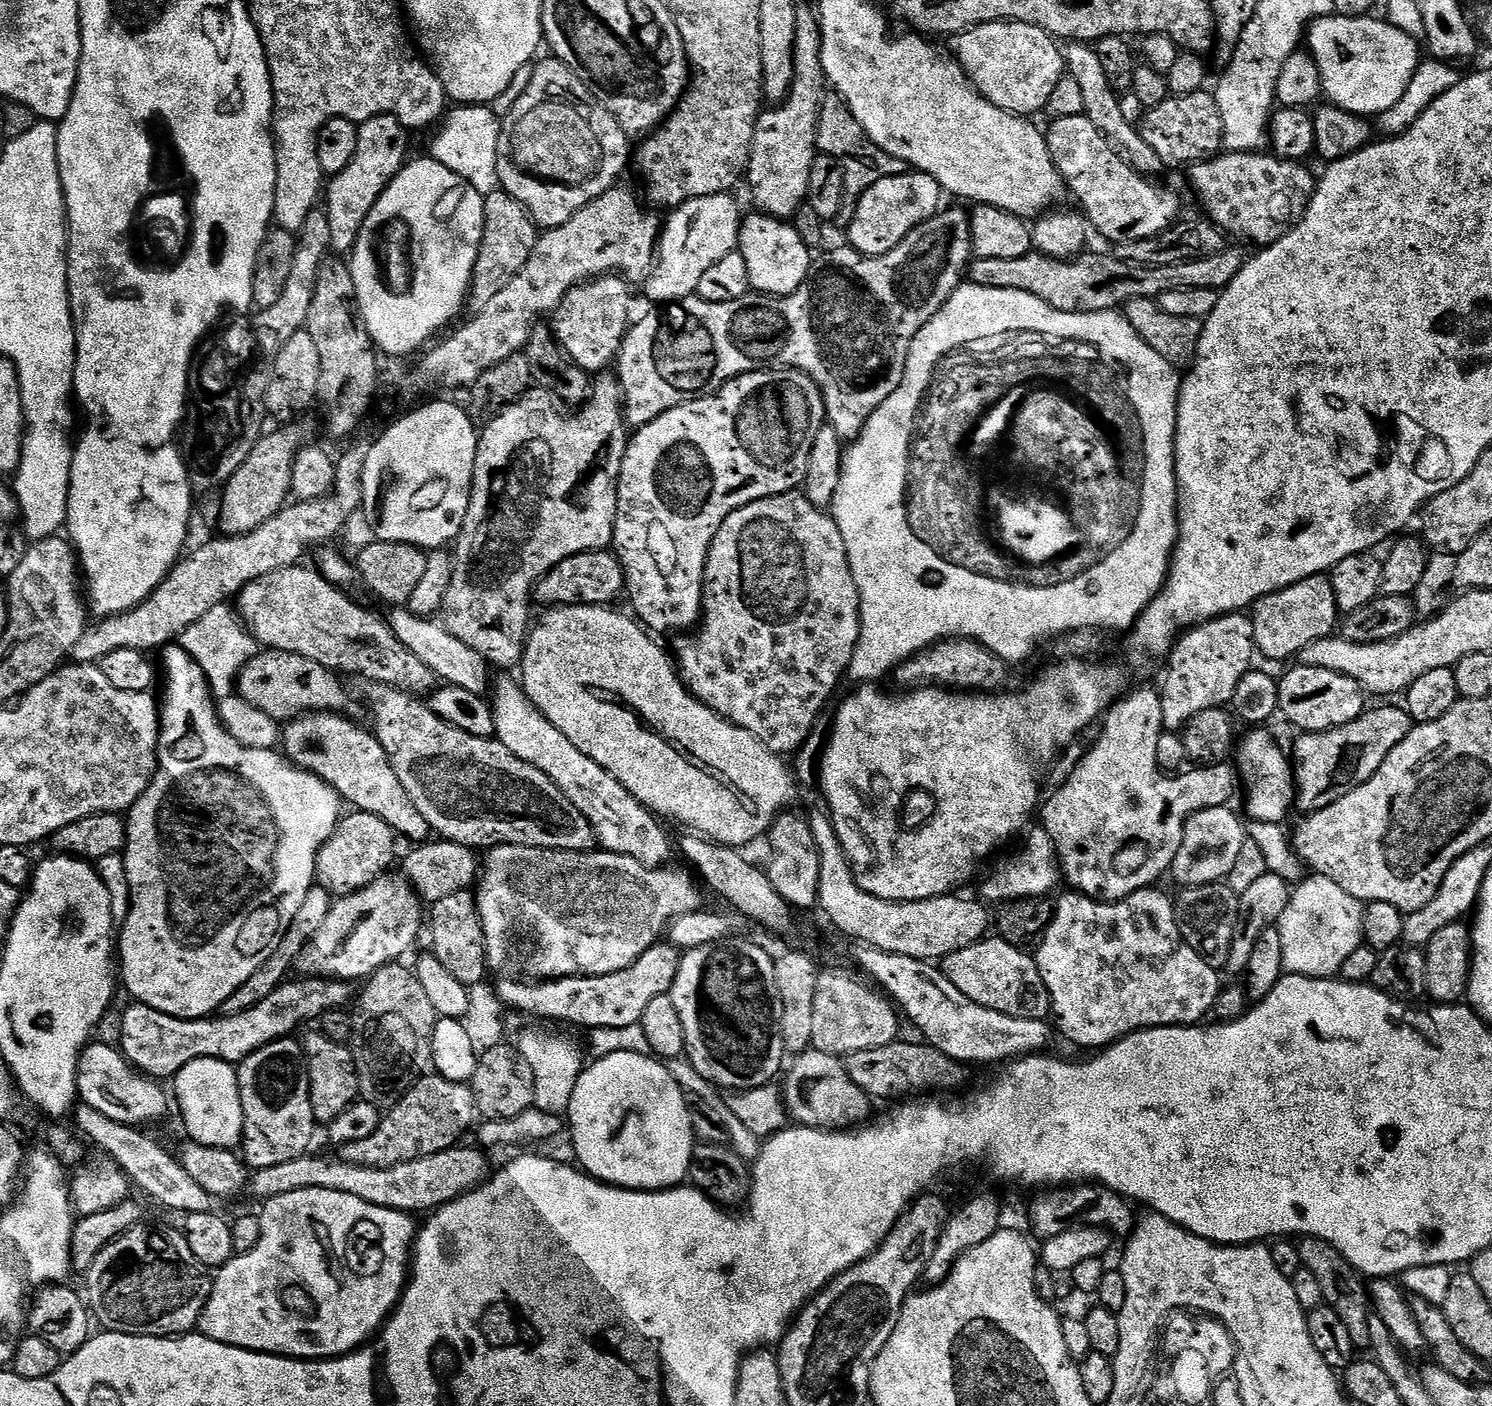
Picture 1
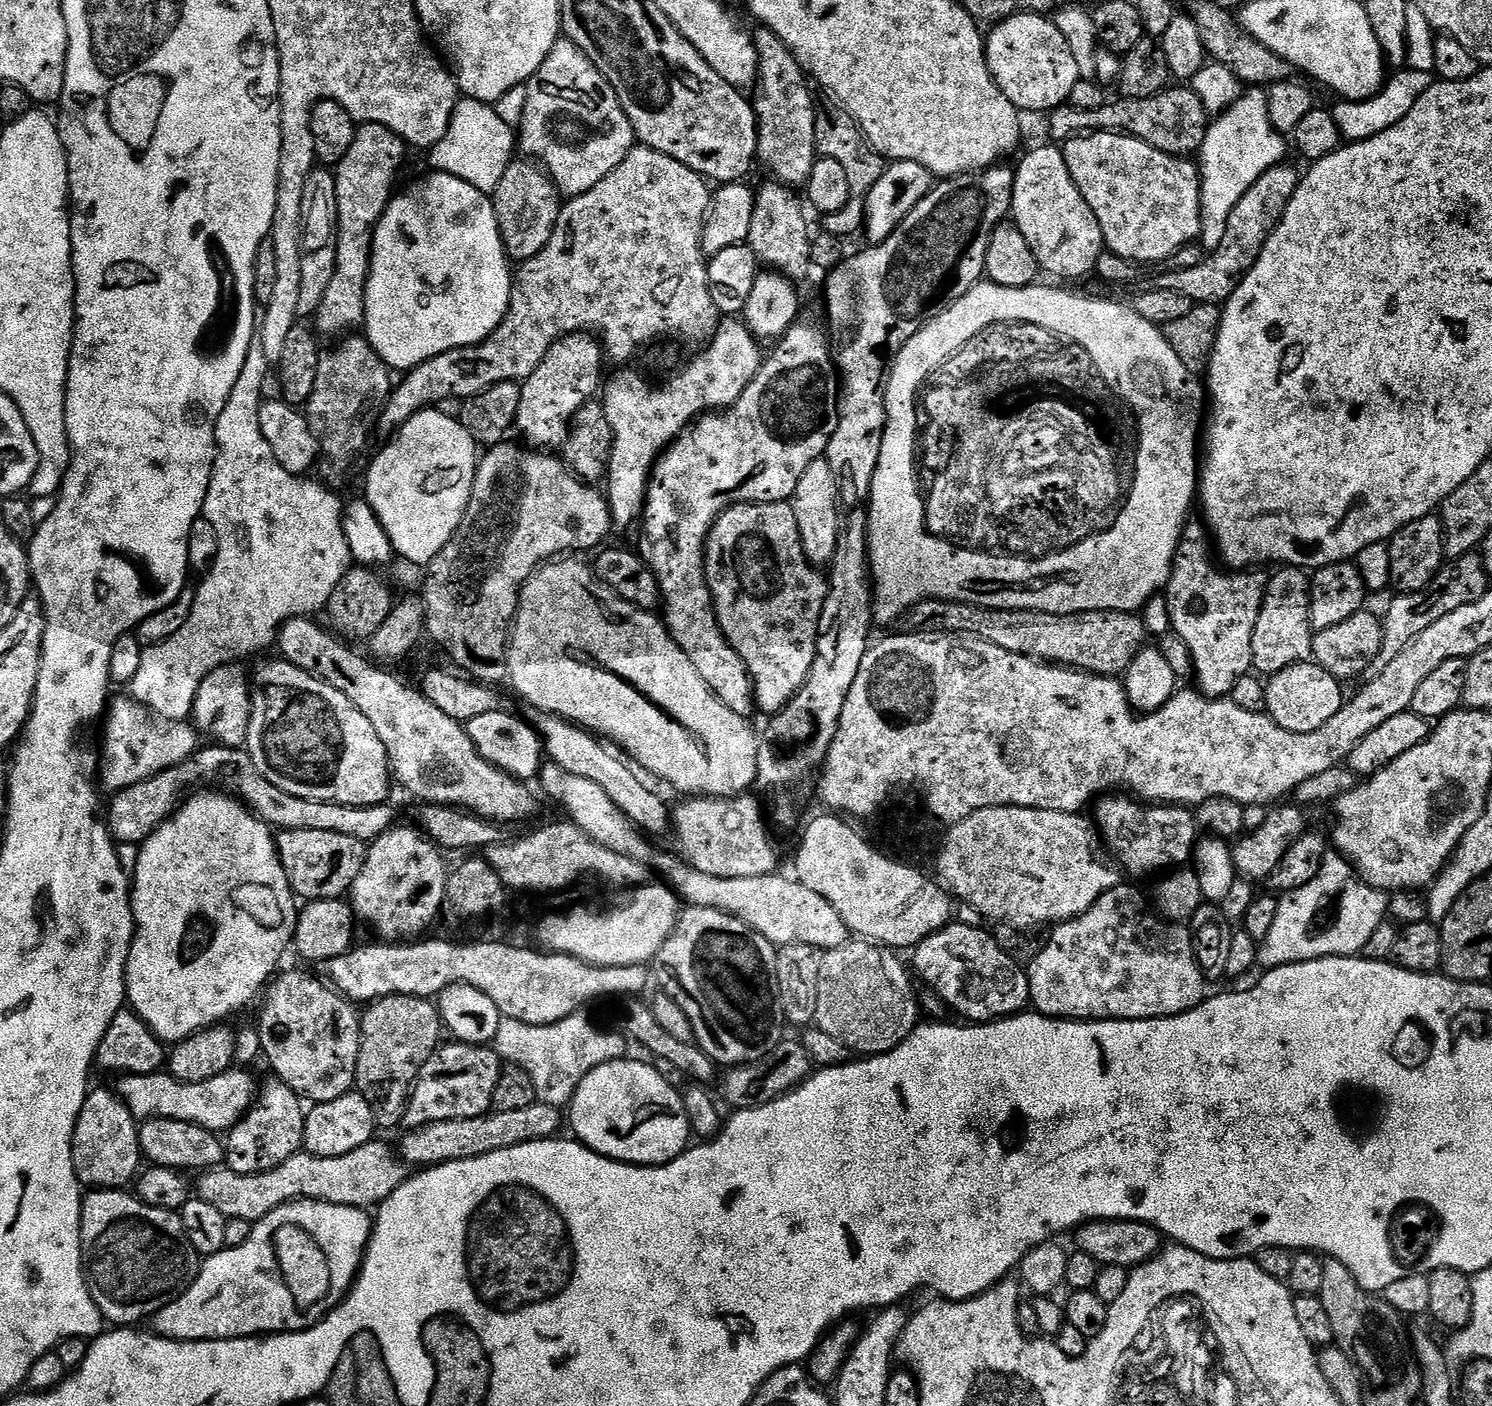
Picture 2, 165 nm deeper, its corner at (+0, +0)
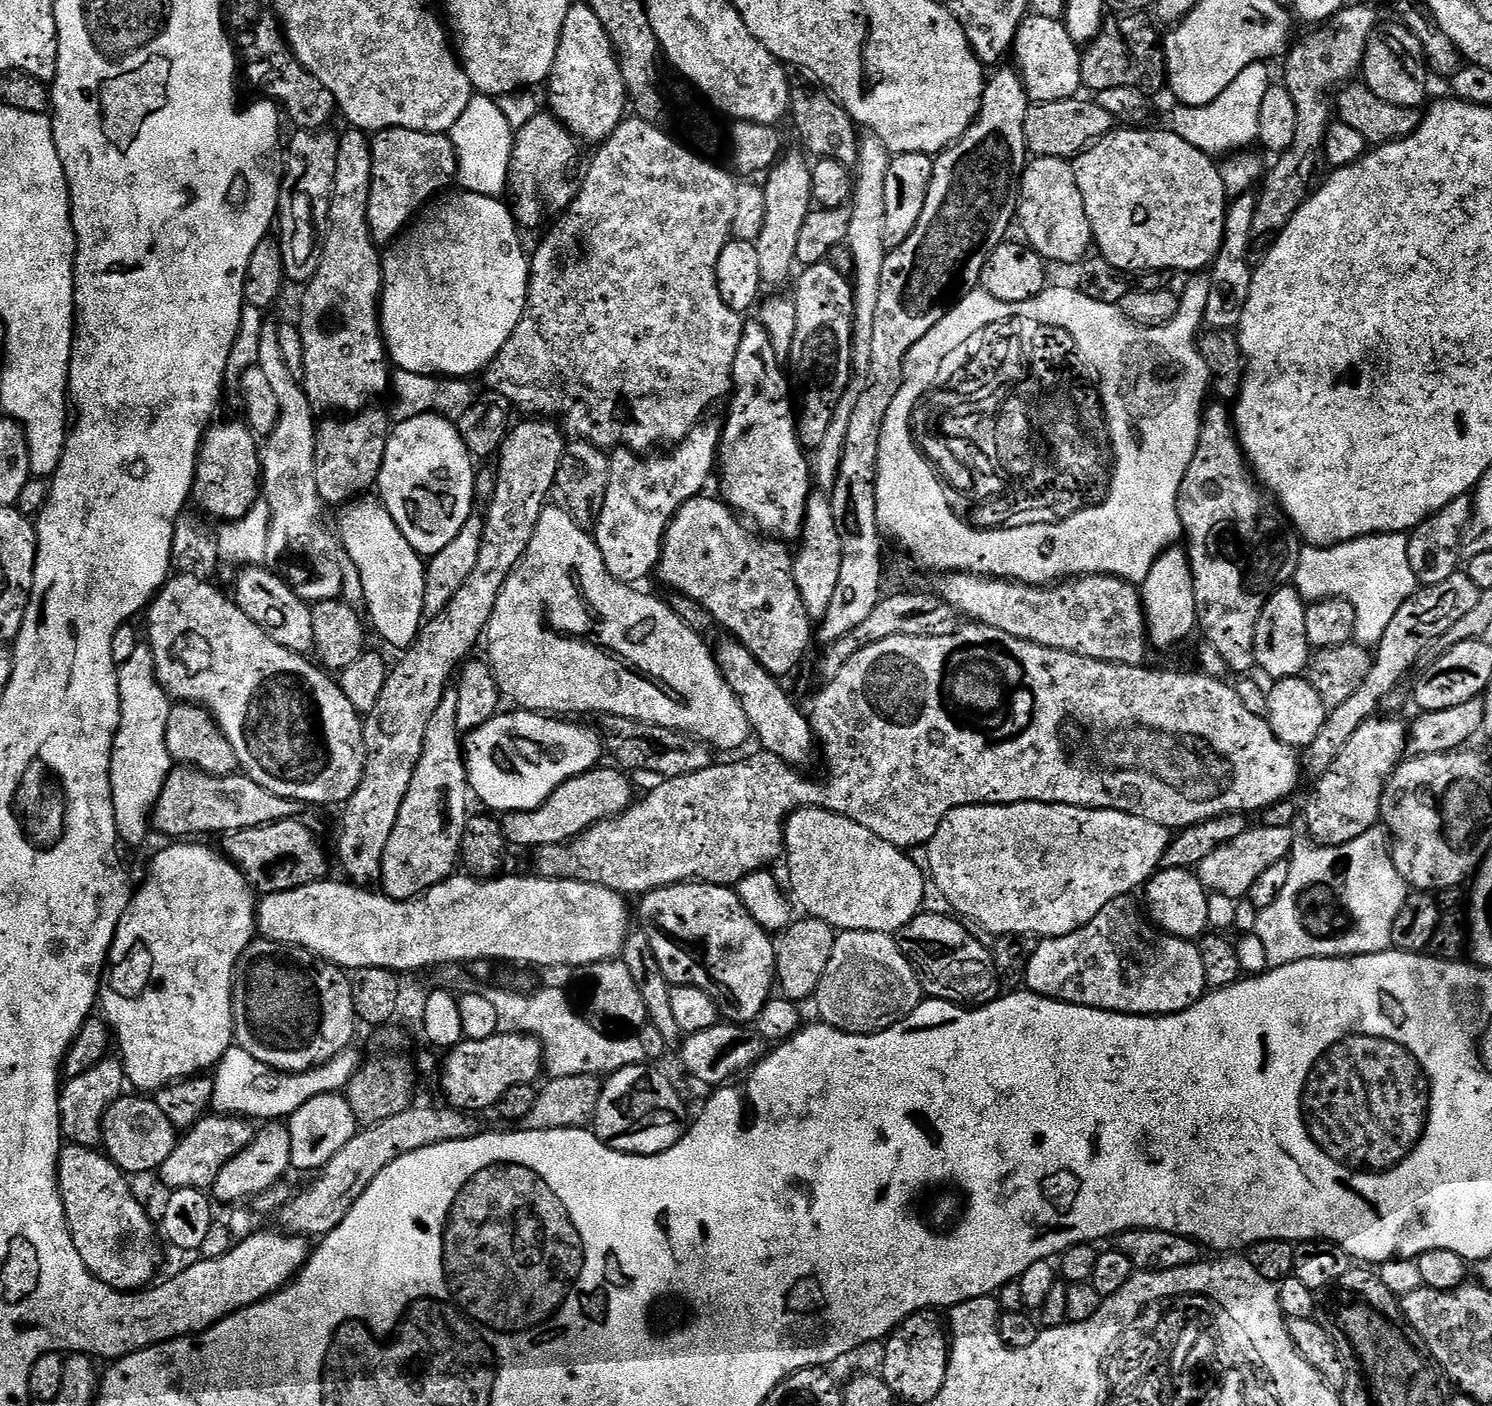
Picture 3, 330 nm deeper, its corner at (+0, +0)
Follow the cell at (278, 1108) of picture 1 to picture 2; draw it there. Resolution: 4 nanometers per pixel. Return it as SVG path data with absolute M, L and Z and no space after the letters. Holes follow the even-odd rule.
M278 1078L259 1085L256 1101L248 1113L227 1133L224 1154L227 1167L238 1174L258 1174L282 1166L286 1158L304 1147L305 1105L302 1097Z

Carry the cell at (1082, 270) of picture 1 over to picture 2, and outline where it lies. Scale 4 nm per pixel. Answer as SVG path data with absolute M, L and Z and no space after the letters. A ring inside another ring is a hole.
M1288 162L1268 168L1266 174L1262 174L1262 178L1258 178L1258 182L1254 182L1254 186L1250 186L1242 198L1238 198L1238 206L1230 210L1230 222L1226 222L1226 234L1222 234L1222 242L1218 242L1218 246L1211 249L1201 263L1192 269L1165 271L1164 276L1154 280L1155 287L1186 294L1193 305L1227 304L1234 290L1238 290L1243 282L1245 274L1258 262L1270 234L1280 225L1286 206L1300 185L1300 177L1301 173L1295 172Z

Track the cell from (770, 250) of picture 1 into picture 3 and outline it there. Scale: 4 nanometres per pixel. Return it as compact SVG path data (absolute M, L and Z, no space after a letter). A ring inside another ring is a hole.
M759 322L745 323L742 342L738 342L738 354L734 354L732 371L734 391L730 396L732 405L728 408L728 417L723 417L720 433L718 480L720 476L721 493L719 492L719 495L733 512L747 518L761 533L781 542L789 542L788 540L796 542L804 531L804 515L808 497L814 491L814 481L809 457L798 435L794 410L793 407L791 410L788 402L790 380L786 372L784 377L784 372L785 369L778 362L777 355L770 346L770 337L763 326Z

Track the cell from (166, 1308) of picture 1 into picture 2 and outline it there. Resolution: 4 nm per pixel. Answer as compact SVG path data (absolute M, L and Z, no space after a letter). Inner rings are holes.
M98 1188L89 1191L80 1205L80 1258L88 1289L112 1326L140 1326L151 1321L170 1302L174 1302L198 1278L202 1257L190 1246L179 1212L146 1206L140 1197L128 1190Z

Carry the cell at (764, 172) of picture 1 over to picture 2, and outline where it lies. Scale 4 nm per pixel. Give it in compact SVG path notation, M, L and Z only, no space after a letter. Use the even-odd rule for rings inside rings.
M771 182L758 188L754 202L754 218L750 222L747 245L754 250L757 261L765 269L779 272L793 282L807 274L813 267L812 238L808 232L808 220L804 217L805 205L795 196L793 189L787 184Z

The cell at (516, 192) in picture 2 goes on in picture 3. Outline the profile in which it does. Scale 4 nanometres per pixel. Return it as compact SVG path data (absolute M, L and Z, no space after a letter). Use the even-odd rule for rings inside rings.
M542 110L530 118L526 126L515 129L506 200L521 229L536 228L547 216L555 217L572 205L574 184L568 181L568 175L580 156L579 147L581 145L572 131L548 110Z

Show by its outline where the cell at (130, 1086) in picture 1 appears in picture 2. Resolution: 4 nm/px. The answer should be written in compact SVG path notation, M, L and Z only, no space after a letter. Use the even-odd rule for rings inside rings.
M240 1066L218 1074L218 1078L210 1078L210 1082L184 1084L164 1070L145 1076L121 1075L119 1080L119 1098L136 1121L176 1119L217 1134L231 1132L232 1127L248 1113L258 1095L258 1080L243 1072Z

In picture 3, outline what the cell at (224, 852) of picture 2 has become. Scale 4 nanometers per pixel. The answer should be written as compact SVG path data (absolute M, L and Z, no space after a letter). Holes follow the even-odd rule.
M172 842L169 848L164 848L152 860L148 868L148 881L135 889L132 901L128 903L126 914L116 931L112 943L110 967L106 972L98 997L99 1003L104 1004L103 1019L109 1029L114 1033L114 1040L120 1043L119 1055L122 1057L124 1074L133 1089L144 1094L155 1094L167 1084L175 1084L177 1080L187 1080L190 1076L198 1076L215 1069L228 1048L233 1047L236 1030L236 1017L234 1015L234 981L236 976L236 963L252 947L258 936L258 896L244 873L237 864L232 863L223 851L207 848L204 842Z

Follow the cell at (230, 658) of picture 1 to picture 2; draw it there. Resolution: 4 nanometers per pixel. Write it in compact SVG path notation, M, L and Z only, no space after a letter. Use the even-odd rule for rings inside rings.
M259 334L253 335L252 341L250 342L250 354L246 354L246 362L242 365L242 374L238 374L238 382L234 382L234 390L230 390L230 398L226 398L226 406L222 406L222 414L218 414L218 422L216 423L216 447L218 449L216 453L216 461L214 462L214 466L212 467L212 477L210 478L210 486L208 487L208 493L206 494L206 502L204 503L204 511L202 513L203 519L206 521L208 519L208 524L212 527L212 532L216 535L216 561L212 564L212 569L208 572L208 577L205 578L204 581L200 584L200 589L196 592L196 597L192 600L192 609L188 612L188 621L185 622L184 625L181 626L180 629L177 630L173 636L168 636L165 638L161 644L148 644L145 647L144 653L142 654L142 662L138 665L138 674L134 674L134 678L132 679L132 683L130 685L130 696L131 699L137 700L140 704L143 704L145 708L148 709L149 712L152 713L153 716L161 719L161 720L182 720L187 721L192 714L192 707L194 706L194 698L198 694L198 686L202 686L202 680L206 678L206 674L210 674L214 671L214 669L220 667L222 664L227 664L229 662L235 661L237 658L244 658L240 656L248 656L251 652L260 652L263 648L268 648L277 643L280 627L283 626L285 622L288 620L295 620L297 618L308 618L313 614L312 612L320 612L323 613L325 609L328 607L328 599L334 594L334 590L338 586L338 582L342 582L342 578L348 572L349 568L353 567L354 559L351 554L350 546L347 544L346 534L344 533L344 511L345 511L345 501L340 501L338 497L335 496L337 494L331 487L325 486L319 479L309 478L307 475L295 476L294 474L290 474L290 470L286 470L286 466L282 466L282 462L278 462L278 458L274 458L274 450L270 450L270 442L267 438L262 434L262 430L260 429L260 423L258 422L258 414L260 413L260 405L262 401L265 399L266 393L264 393L264 383L268 380L268 371L270 371L270 365L268 363L268 359L266 358L266 353L262 350L262 338Z

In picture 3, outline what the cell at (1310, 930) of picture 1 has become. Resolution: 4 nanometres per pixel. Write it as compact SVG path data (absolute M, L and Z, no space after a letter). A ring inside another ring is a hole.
M1377 826L1358 834L1354 842L1325 848L1315 842L1297 843L1290 853L1288 877L1282 894L1270 906L1259 909L1254 934L1266 950L1269 965L1303 960L1331 960L1341 956L1369 956L1392 948L1392 927L1410 889L1392 862L1390 836Z

